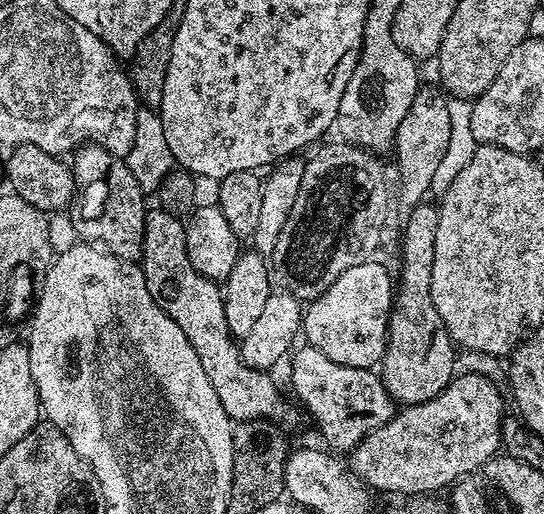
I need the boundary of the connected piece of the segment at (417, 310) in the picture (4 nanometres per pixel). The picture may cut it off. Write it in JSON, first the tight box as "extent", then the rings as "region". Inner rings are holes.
{"extent":[378,199,458,407],"region":[[[424,199],[411,206],[410,212],[412,214],[404,225],[404,235],[400,239],[400,277],[398,273],[388,315],[388,342],[378,366],[384,392],[400,407],[422,405],[439,396],[453,379],[452,368],[456,365],[458,354],[446,323],[442,323],[442,315],[438,315],[434,307],[430,291],[439,208],[431,200]]]}

